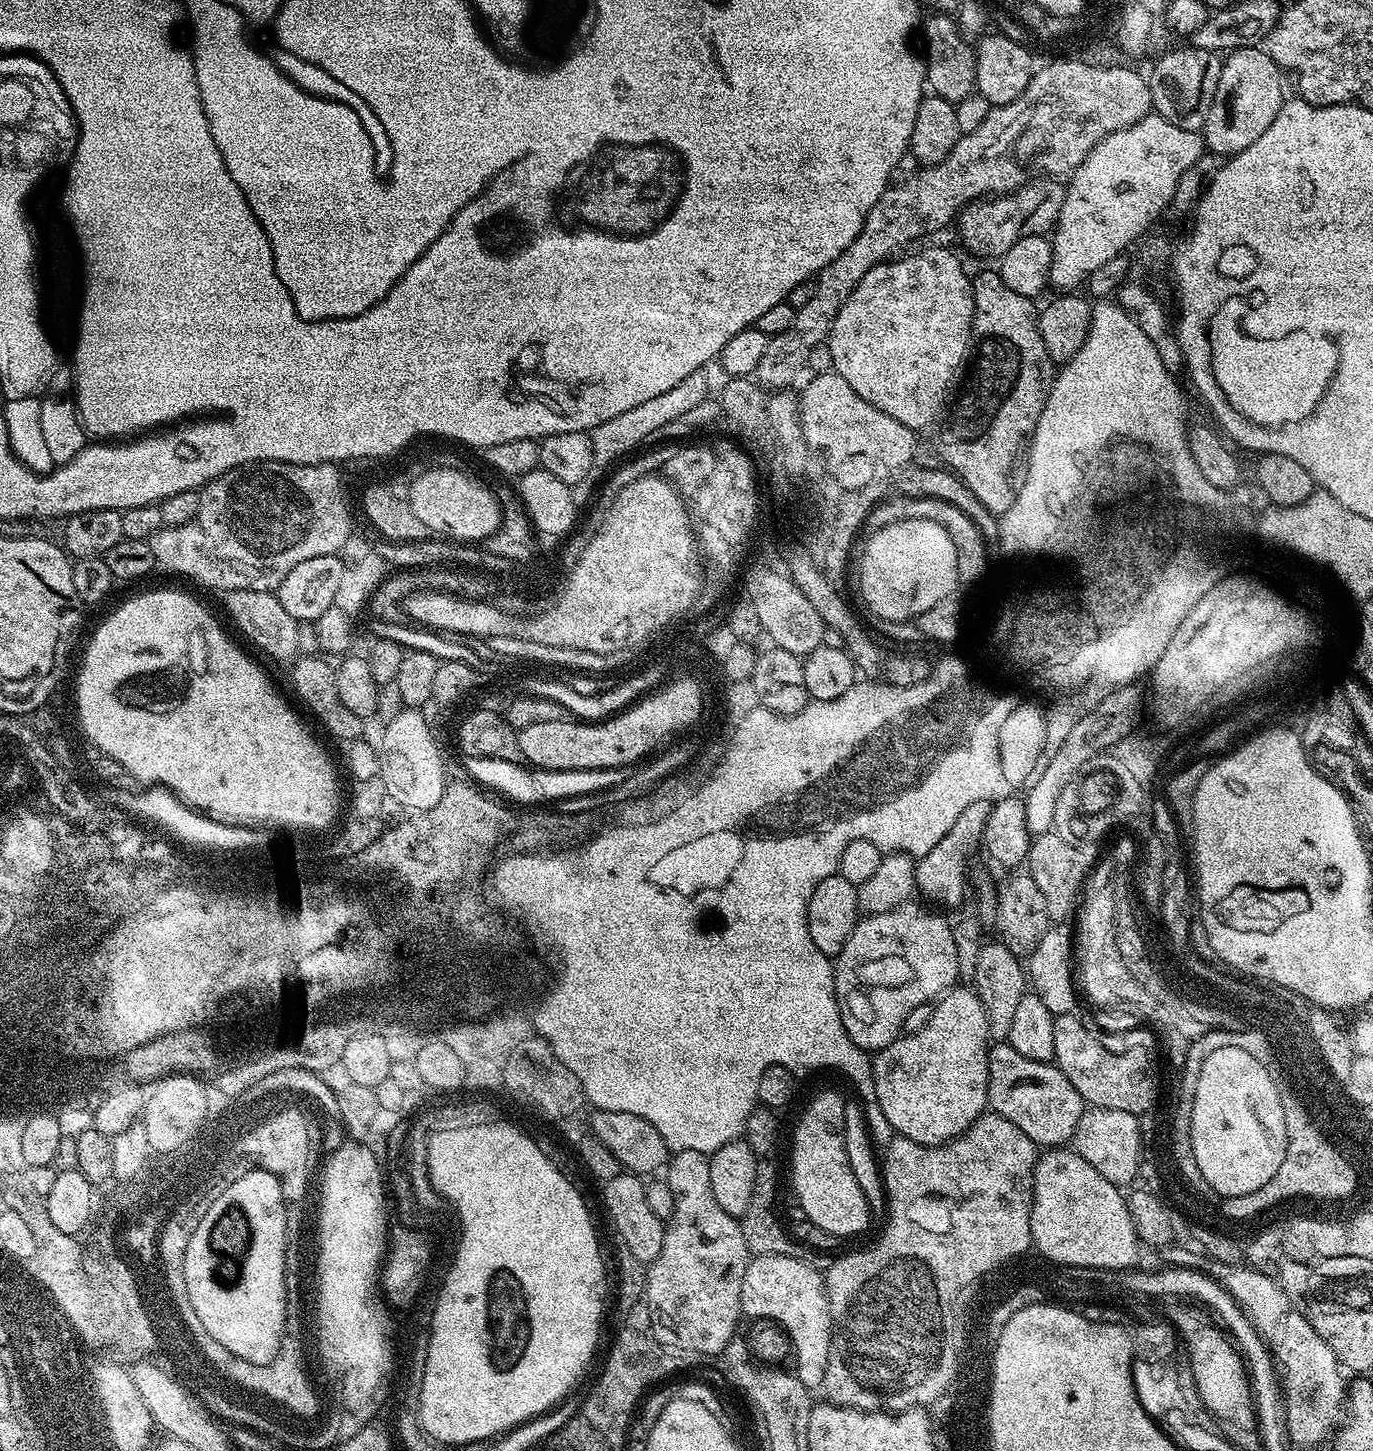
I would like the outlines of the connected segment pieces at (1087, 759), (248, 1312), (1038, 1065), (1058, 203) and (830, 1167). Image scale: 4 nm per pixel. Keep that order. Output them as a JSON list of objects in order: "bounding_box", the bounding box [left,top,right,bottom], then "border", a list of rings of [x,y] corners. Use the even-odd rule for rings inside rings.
[{"bounding_box":[1023,683,1139,834],"border":[[[1131,683],[1129,690],[1123,691],[1119,688],[1116,692],[1110,693],[1106,698],[1102,698],[1102,702],[1098,702],[1098,706],[1094,706],[1092,712],[1083,713],[1080,720],[1074,722],[1070,734],[1066,734],[1064,745],[1056,751],[1054,758],[1047,760],[1039,769],[1038,775],[1027,789],[1028,796],[1023,797],[1026,826],[1032,834],[1053,831],[1054,810],[1058,806],[1058,797],[1062,795],[1062,790],[1066,790],[1066,786],[1074,777],[1079,776],[1100,757],[1100,751],[1105,748],[1105,745],[1121,740],[1121,736],[1129,732],[1132,718],[1137,715],[1139,701],[1136,684]]]},{"bounding_box":[186,1168,286,1362],"border":[[[253,1168],[236,1182],[222,1190],[217,1200],[209,1206],[190,1246],[186,1246],[186,1294],[194,1314],[206,1326],[214,1342],[222,1342],[230,1354],[246,1358],[246,1362],[267,1362],[279,1348],[284,1328],[284,1280],[280,1280],[280,1260],[284,1260],[284,1229],[286,1210],[280,1179],[266,1169]]]},{"bounding_box":[988,1042,1086,1146],"border":[[[1007,1042],[993,1043],[988,1050],[988,1108],[1006,1118],[1006,1122],[1014,1122],[1014,1126],[1018,1126],[1018,1130],[1038,1146],[1067,1145],[1064,1143],[1075,1137],[1078,1122],[1086,1111],[1084,1099],[1074,1086],[1070,1086],[1070,1078],[1066,1078],[1055,1063],[1026,1058],[1026,1054],[1018,1054],[1018,1050]]]},{"bounding_box":[958,178,1066,258],"border":[[[1044,178],[1039,182],[1041,184],[1029,182],[1015,192],[997,194],[978,200],[975,204],[967,204],[958,217],[960,236],[965,246],[976,256],[999,258],[1022,238],[1051,233],[1060,216],[1066,188],[1056,178]]]},{"bounding_box":[792,1092,870,1237],"border":[[[820,1092],[804,1108],[804,1113],[796,1120],[796,1129],[792,1132],[792,1188],[796,1191],[796,1200],[804,1211],[803,1219],[818,1226],[832,1237],[856,1236],[867,1224],[870,1224],[869,1207],[866,1194],[858,1186],[857,1179],[850,1168],[846,1156],[846,1138],[844,1137],[845,1097],[836,1092]]]}]

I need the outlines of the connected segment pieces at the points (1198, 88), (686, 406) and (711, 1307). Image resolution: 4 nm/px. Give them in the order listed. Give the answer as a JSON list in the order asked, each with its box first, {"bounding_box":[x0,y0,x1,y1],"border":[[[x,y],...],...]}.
[{"bounding_box":[1148,46,1221,132],"border":[[[1185,46],[1176,48],[1173,52],[1165,51],[1151,65],[1152,77],[1148,83],[1155,115],[1166,118],[1166,122],[1182,130],[1200,132],[1218,90],[1221,63],[1221,57],[1217,53],[1201,48]]]},{"bounding_box":[590,370,710,465],"border":[[[701,370],[690,374],[686,378],[682,378],[682,382],[678,382],[678,386],[673,386],[672,389],[642,402],[642,406],[634,406],[634,410],[626,410],[626,414],[618,414],[618,418],[610,418],[610,422],[602,422],[602,426],[593,428],[590,433],[593,465],[612,463],[615,465],[621,458],[635,453],[637,451],[635,448],[644,444],[646,434],[651,434],[653,430],[658,430],[661,426],[666,426],[666,422],[672,421],[673,418],[679,418],[694,406],[698,406],[698,402],[709,399],[710,392],[708,392],[706,373],[707,371]]]},{"bounding_box":[643,1150,750,1358],"border":[[[698,1150],[675,1153],[666,1165],[666,1179],[670,1190],[674,1190],[676,1201],[674,1214],[664,1230],[662,1254],[658,1254],[658,1258],[654,1258],[654,1262],[646,1268],[643,1295],[649,1310],[650,1329],[656,1340],[666,1346],[682,1346],[683,1349],[716,1358],[737,1335],[736,1323],[742,1320],[742,1274],[746,1274],[750,1259],[746,1238],[740,1229],[739,1219],[726,1214],[726,1210],[722,1210],[714,1199],[714,1190],[710,1190],[710,1162],[705,1153]]]}]

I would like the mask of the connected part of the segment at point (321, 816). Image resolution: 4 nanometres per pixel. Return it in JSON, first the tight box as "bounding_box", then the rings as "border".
{"bounding_box":[80,588,334,826],"border":[[[164,588],[161,592],[144,592],[118,605],[105,618],[104,624],[97,626],[96,640],[89,642],[86,655],[90,658],[90,666],[84,667],[80,708],[80,716],[84,716],[84,728],[92,740],[99,742],[100,748],[108,748],[108,753],[116,756],[116,759],[123,758],[141,778],[170,782],[171,792],[180,797],[189,808],[197,809],[221,822],[239,825],[243,820],[264,819],[291,822],[294,826],[322,826],[331,816],[334,785],[332,772],[327,772],[324,765],[324,757],[328,752],[304,729],[295,710],[276,693],[267,674],[224,633],[223,626],[194,597]]]}

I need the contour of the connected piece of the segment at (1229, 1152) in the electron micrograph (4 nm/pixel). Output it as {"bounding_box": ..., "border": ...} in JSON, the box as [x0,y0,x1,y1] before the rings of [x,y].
{"bounding_box":[1189,1048,1286,1198],"border":[[[1226,1048],[1214,1050],[1212,1053],[1205,1055],[1202,1060],[1204,1061],[1198,1064],[1198,1082],[1197,1089],[1194,1090],[1193,1112],[1189,1128],[1190,1147],[1194,1150],[1194,1158],[1198,1162],[1198,1170],[1201,1171],[1202,1178],[1208,1183],[1209,1189],[1213,1193],[1216,1191],[1220,1198],[1254,1194],[1256,1190],[1261,1190],[1262,1186],[1266,1185],[1266,1182],[1274,1178],[1279,1166],[1283,1163],[1283,1159],[1286,1158],[1286,1119],[1283,1117],[1282,1104],[1279,1102],[1278,1092],[1267,1070],[1263,1068],[1262,1064],[1253,1055],[1248,1054],[1244,1049]]]}

